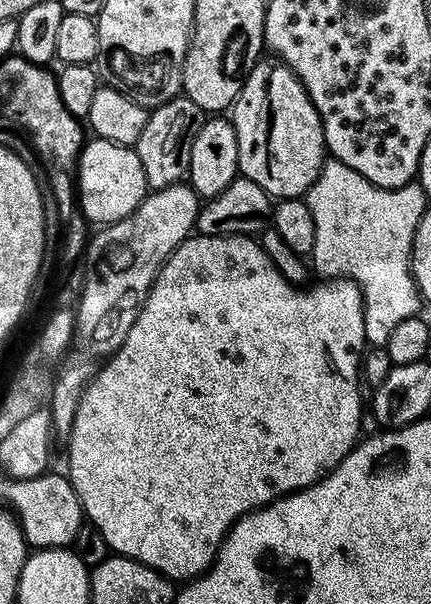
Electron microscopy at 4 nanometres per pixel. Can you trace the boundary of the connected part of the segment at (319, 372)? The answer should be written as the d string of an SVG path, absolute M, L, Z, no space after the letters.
M198 234L187 237L187 240L167 257L158 272L158 276L154 280L154 284L150 287L146 300L137 309L138 317L131 322L130 329L127 330L126 337L122 340L122 345L115 350L114 357L103 368L101 365L95 371L93 380L82 391L78 408L74 412L74 425L70 431L70 439L68 441L68 447L70 447L70 472L68 471L68 479L74 485L78 500L82 503L83 513L88 517L89 523L95 524L107 536L106 544L109 546L111 553L126 556L130 560L138 560L149 568L154 568L158 572L161 572L163 576L169 578L171 581L193 581L195 578L201 577L213 565L224 543L224 537L233 528L235 520L245 516L248 512L253 512L267 504L273 504L275 500L289 493L310 487L311 484L320 480L323 476L333 472L338 467L339 462L354 449L355 443L359 439L358 431L362 428L362 396L358 393L358 384L360 385L362 355L367 347L366 319L363 314L362 291L354 280L349 280L346 277L330 278L318 283L320 284L312 288L303 288L289 283L280 274L267 252L263 250L261 243L253 237L203 236Z

